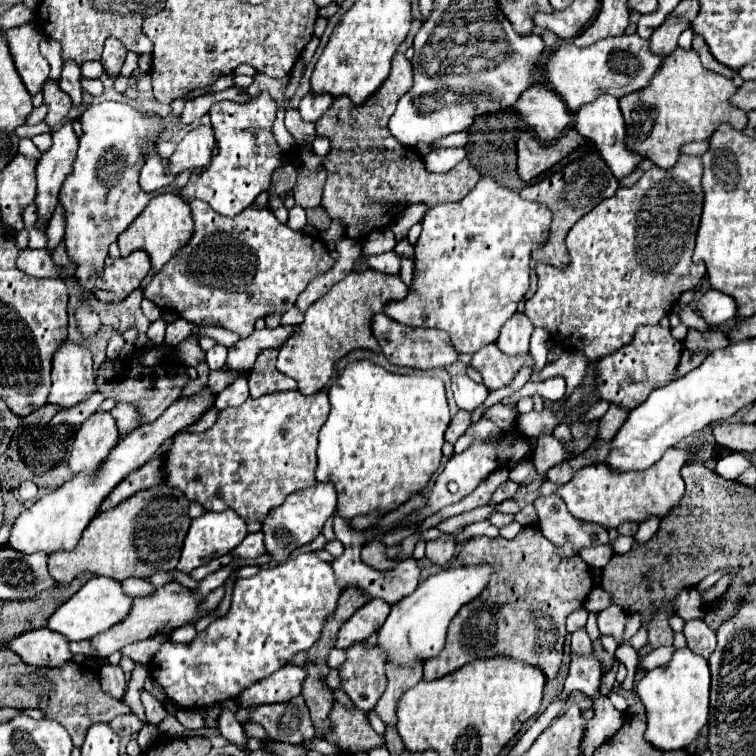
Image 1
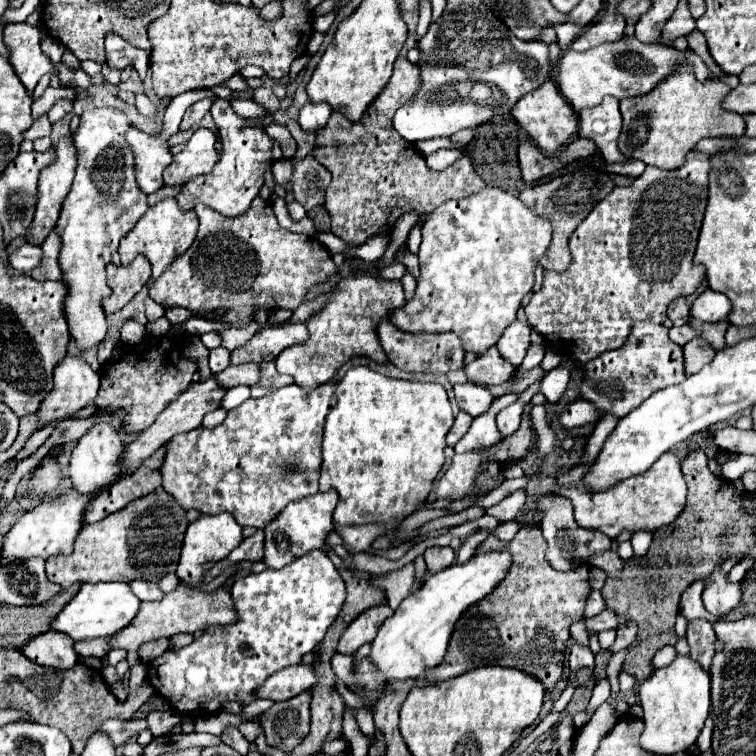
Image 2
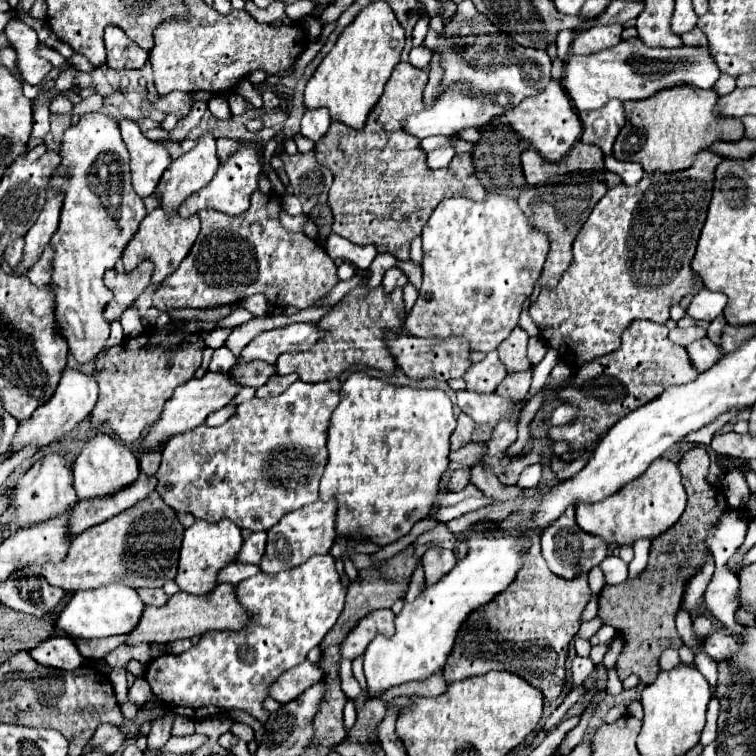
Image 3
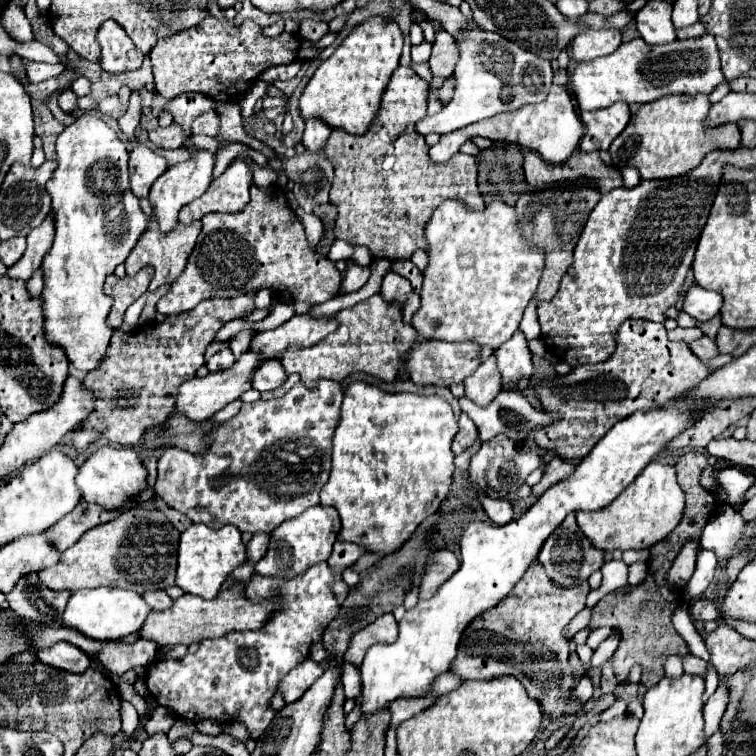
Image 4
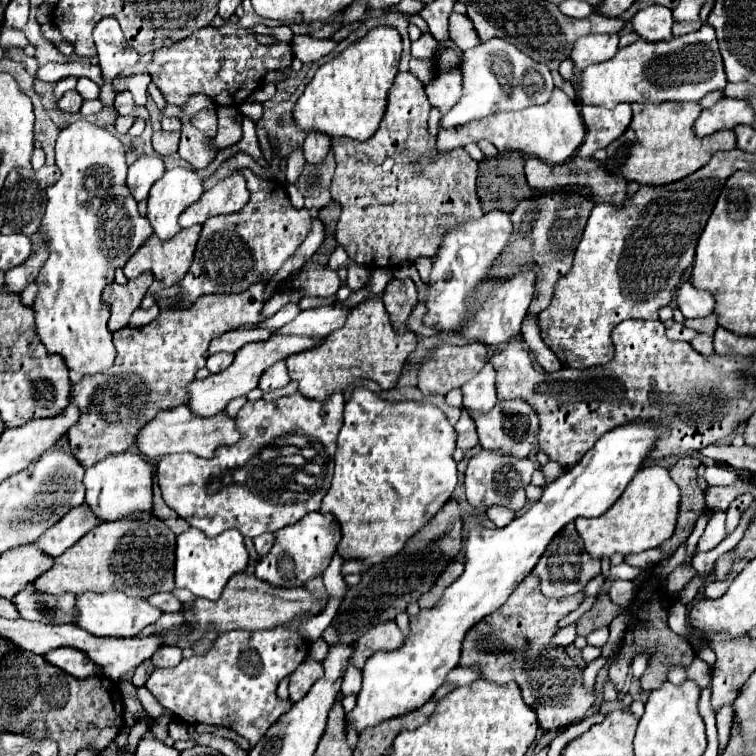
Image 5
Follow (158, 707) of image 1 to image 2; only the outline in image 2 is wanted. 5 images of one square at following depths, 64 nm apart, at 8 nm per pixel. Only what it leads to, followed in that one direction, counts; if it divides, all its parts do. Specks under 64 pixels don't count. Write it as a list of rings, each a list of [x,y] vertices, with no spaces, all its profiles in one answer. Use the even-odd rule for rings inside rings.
[[[150,710],[148,716],[146,716],[146,720],[148,720],[148,728],[152,730],[154,738],[160,738],[160,736],[168,734],[168,730],[170,730],[176,722],[180,722],[180,714],[178,714],[178,716],[172,716],[172,714],[168,714],[168,712]]]

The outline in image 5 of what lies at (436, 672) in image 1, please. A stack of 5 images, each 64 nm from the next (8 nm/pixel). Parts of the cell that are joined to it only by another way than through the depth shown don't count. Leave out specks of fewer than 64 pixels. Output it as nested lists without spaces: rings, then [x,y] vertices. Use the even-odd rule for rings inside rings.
[[[530,572],[496,612],[482,618],[468,630],[462,642],[460,666],[476,666],[480,678],[488,682],[518,682],[524,700],[528,706],[534,706],[542,728],[576,722],[578,710],[588,710],[588,706],[592,706],[592,694],[588,694],[582,686],[576,688],[576,684],[582,684],[582,672],[574,666],[562,646],[556,648],[550,642],[558,632],[558,622],[576,610],[582,600],[584,590],[564,598],[550,598],[542,594],[540,578]]]

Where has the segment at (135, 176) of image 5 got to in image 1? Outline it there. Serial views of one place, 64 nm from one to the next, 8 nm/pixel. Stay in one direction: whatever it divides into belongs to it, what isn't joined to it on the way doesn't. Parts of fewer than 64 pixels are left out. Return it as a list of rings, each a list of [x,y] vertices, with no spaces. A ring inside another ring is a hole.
[[[148,154],[146,164],[140,172],[140,186],[142,186],[144,192],[156,192],[156,190],[162,190],[162,188],[174,184],[176,176],[166,174],[162,162],[164,160],[158,154]]]

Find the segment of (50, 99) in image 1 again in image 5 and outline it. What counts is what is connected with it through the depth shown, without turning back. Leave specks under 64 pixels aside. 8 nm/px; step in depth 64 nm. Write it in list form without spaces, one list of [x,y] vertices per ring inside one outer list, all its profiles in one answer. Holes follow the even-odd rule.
[[[68,90],[58,102],[56,106],[62,110],[62,112],[78,112],[80,106],[82,106],[82,96],[76,92],[76,90]]]

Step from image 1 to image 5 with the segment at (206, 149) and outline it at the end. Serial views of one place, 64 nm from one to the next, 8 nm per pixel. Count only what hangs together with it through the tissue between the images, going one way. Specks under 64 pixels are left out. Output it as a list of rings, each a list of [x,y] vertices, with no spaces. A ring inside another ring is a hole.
[[[172,168],[168,170],[150,190],[148,196],[148,220],[152,224],[154,234],[160,240],[168,240],[172,238],[180,226],[178,226],[178,216],[196,200],[200,200],[200,196],[204,194],[204,178],[200,176],[200,170],[196,168]]]

